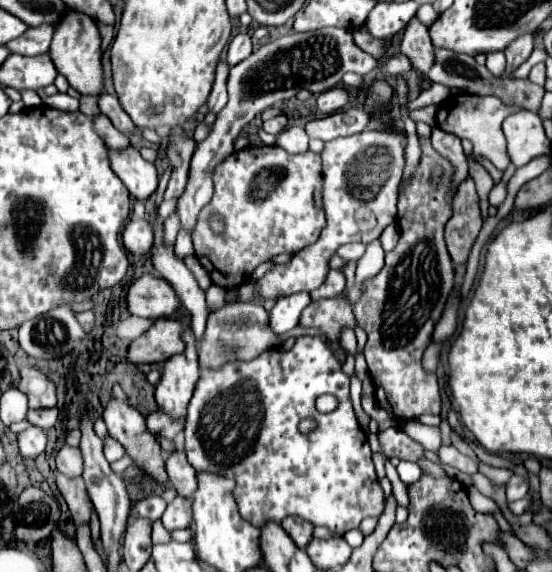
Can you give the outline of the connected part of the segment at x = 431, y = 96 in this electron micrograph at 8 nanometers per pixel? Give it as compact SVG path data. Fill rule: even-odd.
M433 83L433 85L425 87L417 99L409 101L409 103L407 103L407 109L409 109L409 111L413 111L413 109L427 107L427 105L431 105L431 103L441 105L441 103L443 103L443 101L445 101L449 95L451 95L451 93L449 93L449 89L447 89L447 87Z

